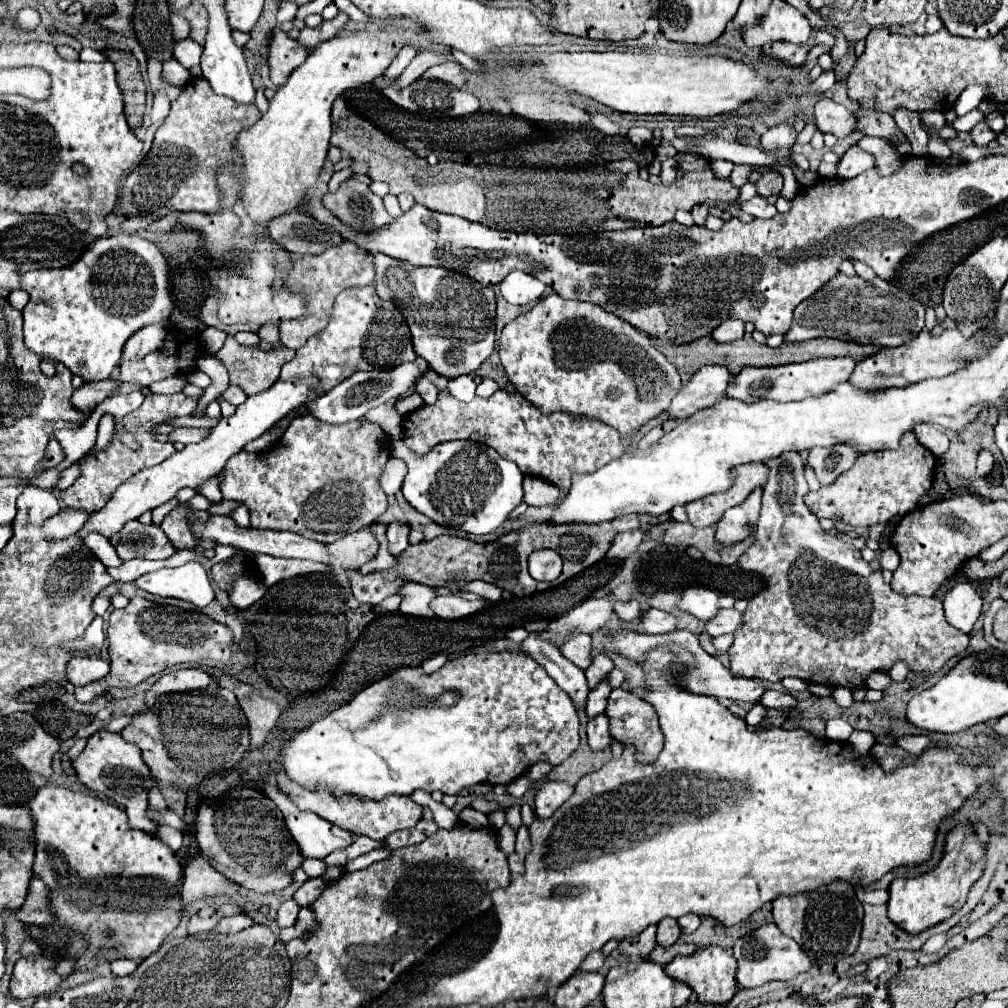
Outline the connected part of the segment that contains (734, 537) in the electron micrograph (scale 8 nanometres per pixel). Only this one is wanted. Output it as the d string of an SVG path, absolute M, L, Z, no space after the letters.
M754 491L748 499L724 513L724 517L716 525L716 541L724 547L732 547L744 541L750 533L754 533L760 513L762 491Z

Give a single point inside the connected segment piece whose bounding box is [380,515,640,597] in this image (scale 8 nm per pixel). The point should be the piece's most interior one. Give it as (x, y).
(446, 559)

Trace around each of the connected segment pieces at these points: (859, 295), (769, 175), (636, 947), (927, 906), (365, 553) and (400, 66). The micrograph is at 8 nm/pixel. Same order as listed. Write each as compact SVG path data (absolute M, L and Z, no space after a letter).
M836 273L816 295L804 299L794 309L792 327L784 335L786 343L800 343L818 337L832 337L842 341L854 341L862 345L882 345L882 347L898 347L908 339L916 339L916 335L924 329L924 307L912 295L902 291L900 287L874 277L872 281L864 281L858 275L850 277L844 273Z
M764 171L762 177L756 181L756 189L762 197L780 195L782 191L782 175L778 171Z
M650 925L646 931L642 931L638 937L634 937L630 943L620 943L620 953L630 957L630 955L640 955L648 957L648 953L656 947L656 925Z
M956 827L948 833L946 851L936 869L924 873L914 879L894 879L890 885L890 899L888 899L888 919L900 925L902 931L918 935L956 913L968 897L970 887L980 879L984 863L986 863L986 849L978 841L978 835L972 827Z
M362 527L360 531L346 535L344 539L338 539L332 545L326 545L326 551L332 555L328 561L330 575L336 585L340 585L346 591L346 603L350 609L358 609L360 603L352 595L350 589L350 573L358 571L366 561L370 561L378 553L378 541L372 535L370 527Z
M405 46L398 55L393 59L390 66L386 69L383 76L388 80L394 80L410 64L418 50L411 46Z

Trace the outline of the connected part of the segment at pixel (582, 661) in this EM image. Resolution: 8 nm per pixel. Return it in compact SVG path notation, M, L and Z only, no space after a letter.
M574 633L566 643L564 647L560 649L564 657L568 657L574 665L578 665L580 669L588 669L590 663L592 663L592 657L590 657L591 636L589 634Z

